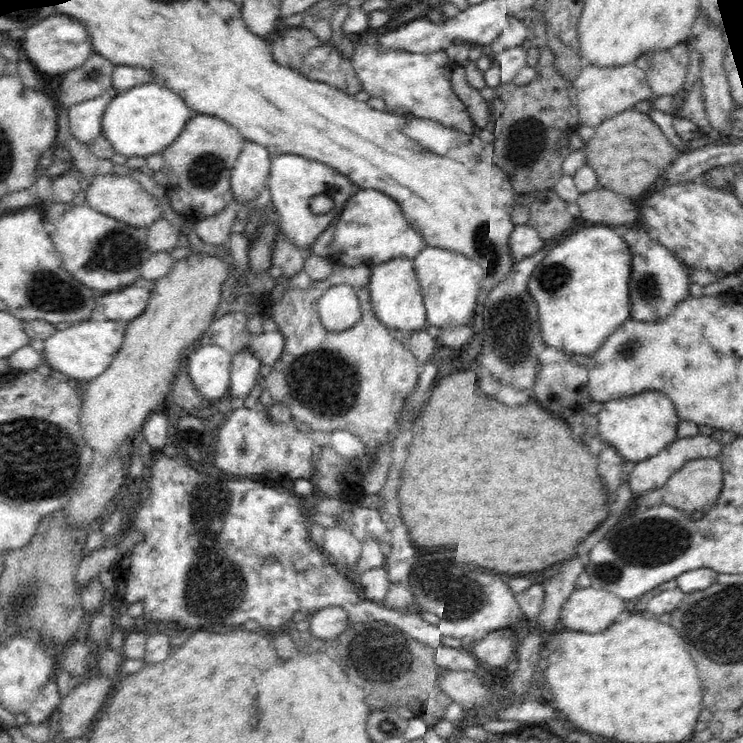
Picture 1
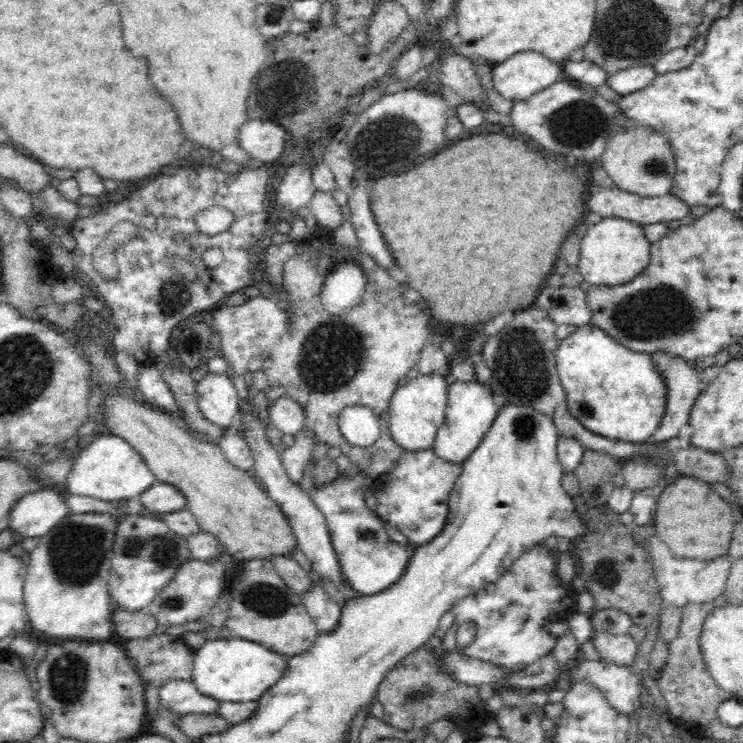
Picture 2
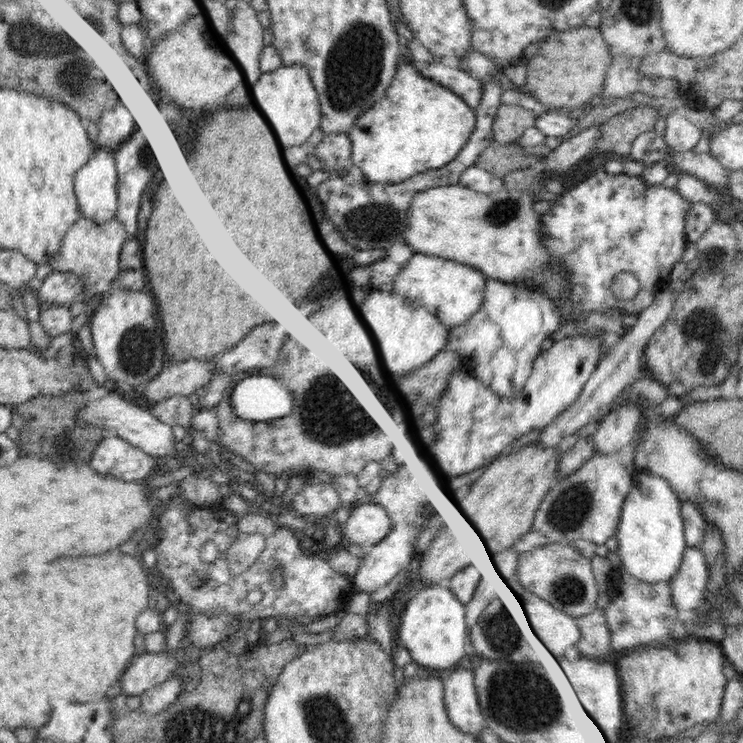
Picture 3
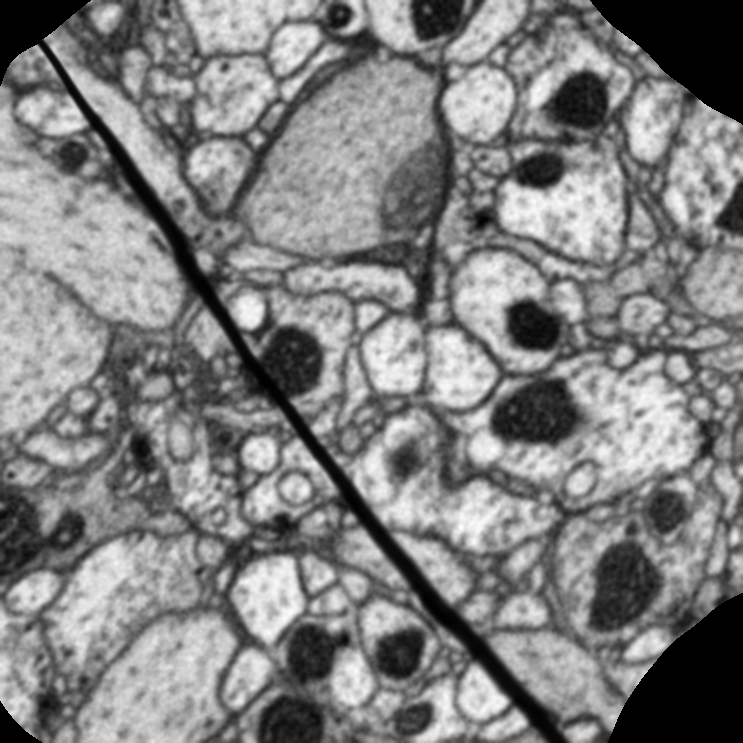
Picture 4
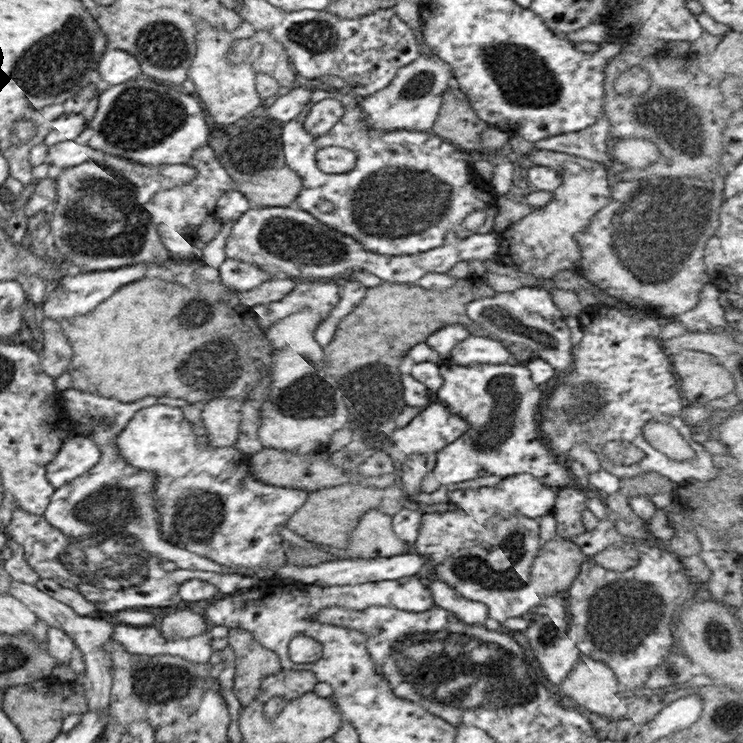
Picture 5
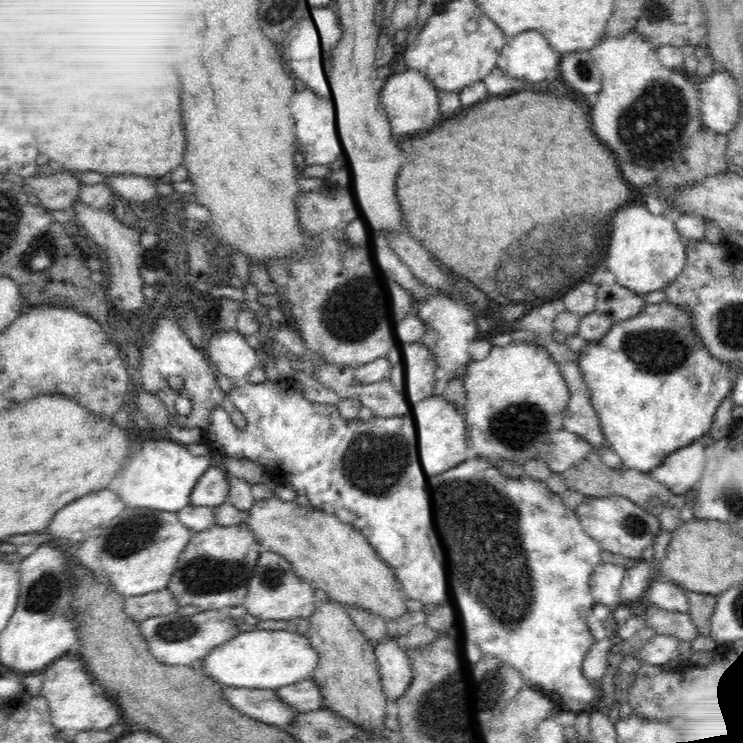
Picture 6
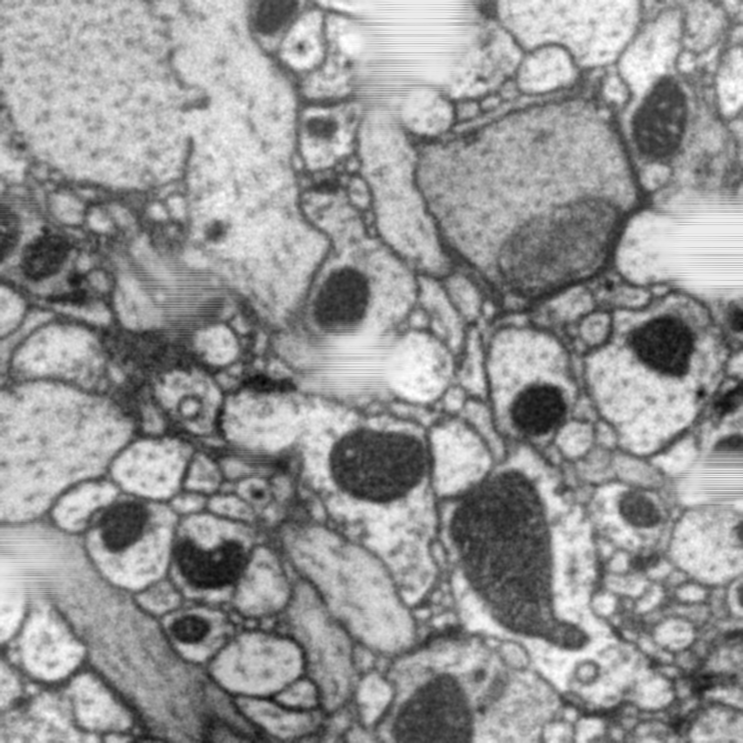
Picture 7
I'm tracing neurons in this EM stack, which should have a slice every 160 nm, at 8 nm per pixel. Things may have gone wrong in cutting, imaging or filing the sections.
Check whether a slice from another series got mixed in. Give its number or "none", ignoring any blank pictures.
5

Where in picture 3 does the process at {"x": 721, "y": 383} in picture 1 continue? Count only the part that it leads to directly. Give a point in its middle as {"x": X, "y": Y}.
{"x": 338, "y": 26}

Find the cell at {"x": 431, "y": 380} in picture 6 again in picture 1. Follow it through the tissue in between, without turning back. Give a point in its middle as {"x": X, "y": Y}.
{"x": 396, "y": 294}

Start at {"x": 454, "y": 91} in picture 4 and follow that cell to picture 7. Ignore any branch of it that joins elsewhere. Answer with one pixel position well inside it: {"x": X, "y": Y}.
{"x": 652, "y": 249}

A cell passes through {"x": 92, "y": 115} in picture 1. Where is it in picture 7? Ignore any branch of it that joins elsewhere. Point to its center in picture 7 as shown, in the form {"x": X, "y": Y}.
{"x": 277, "y": 722}

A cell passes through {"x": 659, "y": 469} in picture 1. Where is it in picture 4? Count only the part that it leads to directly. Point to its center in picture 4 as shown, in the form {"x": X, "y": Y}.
{"x": 505, "y": 6}

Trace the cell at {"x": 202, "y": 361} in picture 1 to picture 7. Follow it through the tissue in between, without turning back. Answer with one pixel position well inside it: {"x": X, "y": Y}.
{"x": 217, "y": 344}

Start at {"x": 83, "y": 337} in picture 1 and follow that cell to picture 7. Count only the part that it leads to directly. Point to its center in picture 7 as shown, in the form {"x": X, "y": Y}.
{"x": 153, "y": 468}

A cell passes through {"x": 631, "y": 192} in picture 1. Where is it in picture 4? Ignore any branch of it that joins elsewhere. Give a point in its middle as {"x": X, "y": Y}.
{"x": 724, "y": 287}

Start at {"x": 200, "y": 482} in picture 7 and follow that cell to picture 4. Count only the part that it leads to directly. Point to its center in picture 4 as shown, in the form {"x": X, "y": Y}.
{"x": 318, "y": 573}

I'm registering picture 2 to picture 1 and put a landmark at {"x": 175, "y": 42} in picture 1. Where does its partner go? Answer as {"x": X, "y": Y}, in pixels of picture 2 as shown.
{"x": 280, "y": 737}

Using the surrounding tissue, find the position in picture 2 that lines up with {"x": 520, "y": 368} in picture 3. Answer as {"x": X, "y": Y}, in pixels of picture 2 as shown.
{"x": 390, "y": 522}

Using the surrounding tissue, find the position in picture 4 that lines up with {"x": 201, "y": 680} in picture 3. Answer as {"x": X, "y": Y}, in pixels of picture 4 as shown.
{"x": 57, "y": 496}

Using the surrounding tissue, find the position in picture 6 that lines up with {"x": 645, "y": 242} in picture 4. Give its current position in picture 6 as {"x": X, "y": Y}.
{"x": 674, "y": 474}

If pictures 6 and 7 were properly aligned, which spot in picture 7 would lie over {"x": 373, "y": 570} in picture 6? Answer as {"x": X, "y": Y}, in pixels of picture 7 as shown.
{"x": 361, "y": 578}

